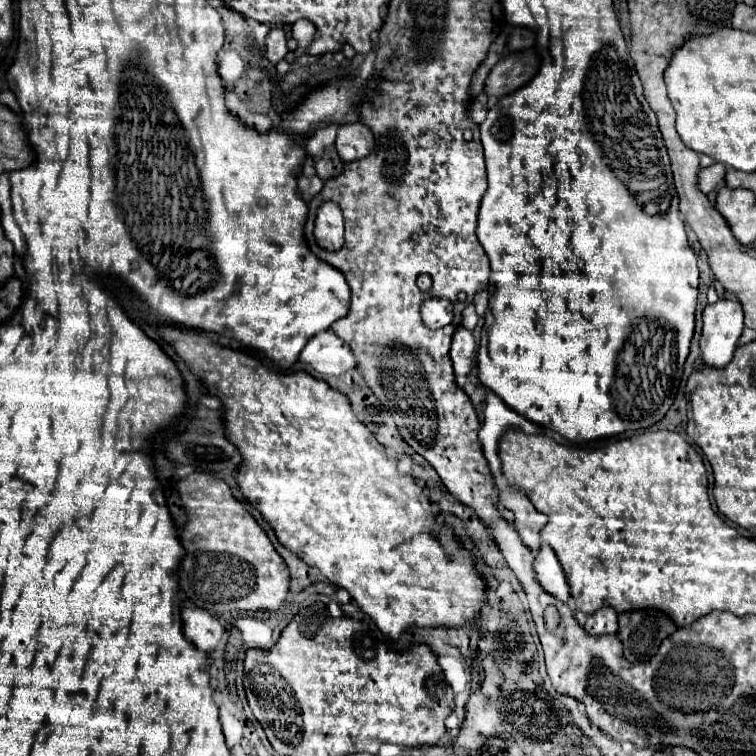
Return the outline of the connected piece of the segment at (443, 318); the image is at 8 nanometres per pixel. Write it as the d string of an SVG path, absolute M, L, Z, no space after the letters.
M428 297L422 303L422 321L430 329L446 327L452 321L452 303L444 297Z

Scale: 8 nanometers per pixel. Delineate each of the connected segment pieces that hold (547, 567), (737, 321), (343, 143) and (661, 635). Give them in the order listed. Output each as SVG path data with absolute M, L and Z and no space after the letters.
M542 545L538 557L534 557L534 575L548 595L556 597L562 603L570 601L570 587L566 585L566 575L562 573L556 553L550 549L550 545Z
M720 299L714 305L706 305L702 319L702 365L710 369L724 369L730 363L738 337L744 329L742 305L738 301Z
M360 121L340 125L336 135L336 151L340 159L346 163L366 157L368 153L374 151L372 131Z
M658 611L622 613L618 623L618 639L622 641L624 657L630 663L650 661L658 653L660 643L676 631L676 625Z

